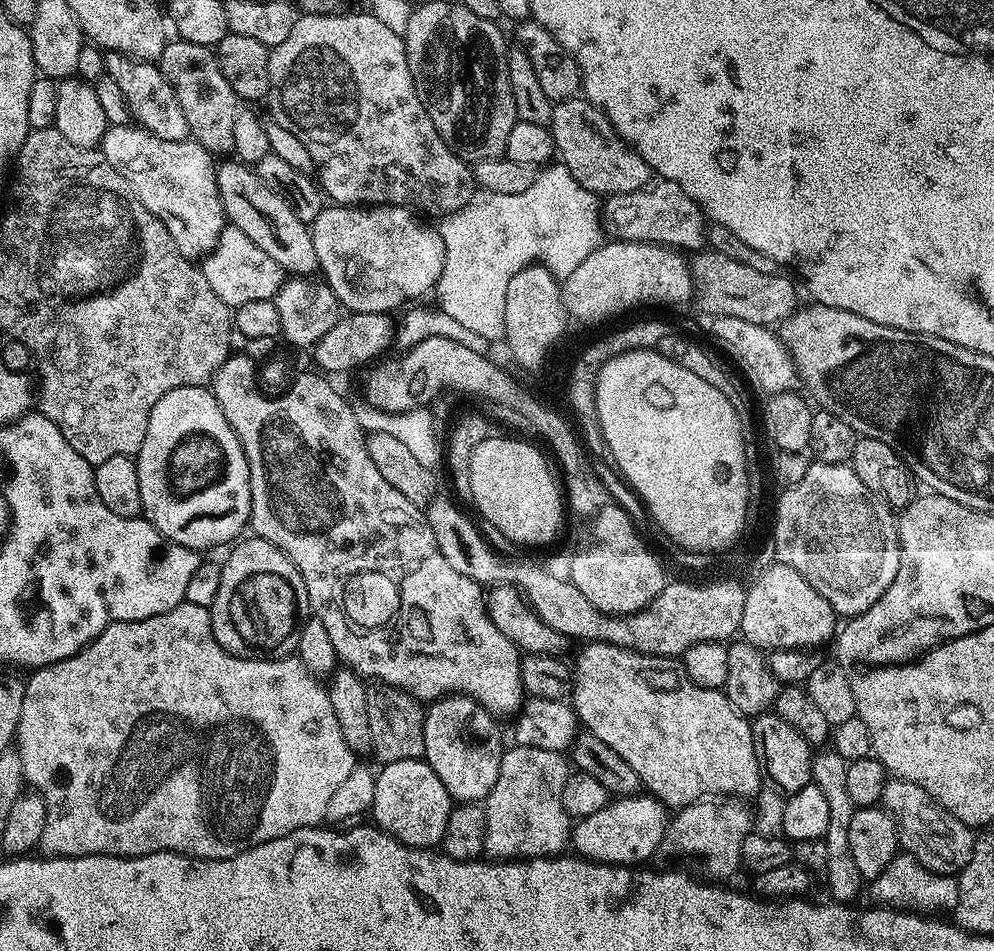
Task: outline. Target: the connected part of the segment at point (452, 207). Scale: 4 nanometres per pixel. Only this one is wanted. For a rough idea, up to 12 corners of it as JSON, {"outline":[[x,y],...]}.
{"outline":[[301,15],[271,119],[336,206],[435,218],[472,169],[426,114],[404,37]]}

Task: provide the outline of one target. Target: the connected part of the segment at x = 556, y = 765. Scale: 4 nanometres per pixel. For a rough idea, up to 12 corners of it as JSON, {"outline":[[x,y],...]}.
{"outline":[[505,751],[483,801],[493,861],[559,856],[565,753]]}

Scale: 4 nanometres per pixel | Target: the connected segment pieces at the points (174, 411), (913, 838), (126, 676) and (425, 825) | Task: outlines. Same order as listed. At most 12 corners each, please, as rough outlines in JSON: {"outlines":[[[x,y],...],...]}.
{"outlines":[[[207,387],[162,394],[134,459],[143,519],[231,545],[252,518],[238,434]],[[889,778],[880,799],[900,847],[956,876],[973,829],[922,786]],[[185,602],[24,680],[49,856],[225,860],[358,766]],[[427,760],[376,772],[375,827],[435,849],[454,807]]]}

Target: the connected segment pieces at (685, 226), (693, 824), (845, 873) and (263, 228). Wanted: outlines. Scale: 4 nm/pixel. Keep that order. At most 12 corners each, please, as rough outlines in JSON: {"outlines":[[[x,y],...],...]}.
{"outlines":[[[657,179],[609,196],[609,237],[669,248],[706,244],[704,212]],[[740,798],[671,817],[659,859],[708,882],[741,871],[753,831]],[[812,758],[812,783],[830,806],[822,875],[831,899],[852,902],[866,884],[850,854],[849,761]],[[224,158],[216,185],[227,223],[285,273],[317,271],[314,242],[249,165]]]}

